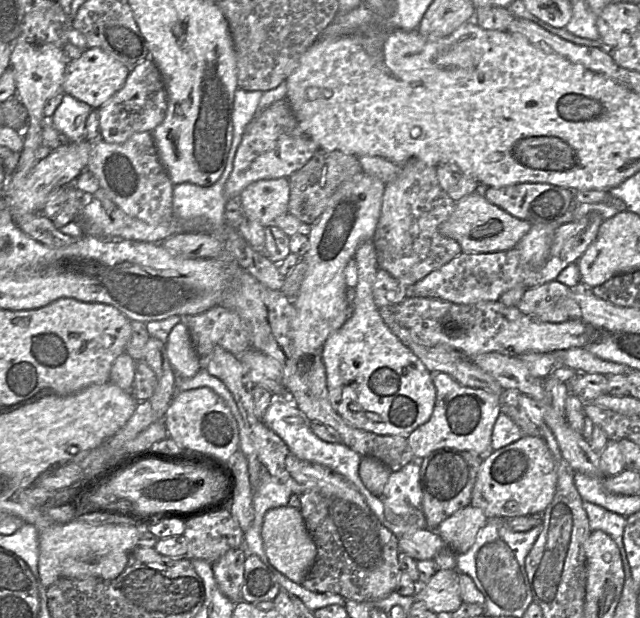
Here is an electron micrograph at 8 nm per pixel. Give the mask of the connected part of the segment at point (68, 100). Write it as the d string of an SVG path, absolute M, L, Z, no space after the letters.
M64 94L62 102L49 120L68 142L80 141L85 138L86 120L93 110L88 104Z

